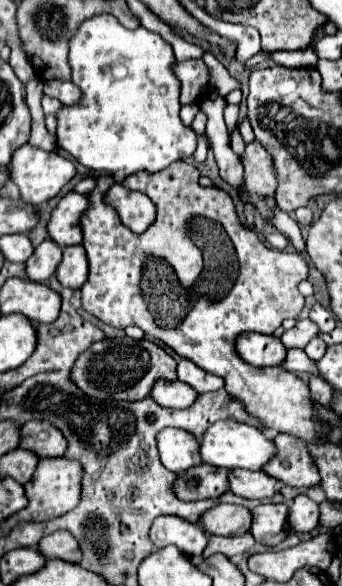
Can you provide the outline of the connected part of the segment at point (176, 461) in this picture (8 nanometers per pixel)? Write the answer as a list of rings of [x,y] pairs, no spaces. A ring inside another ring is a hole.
[[[164,428],[156,436],[156,444],[164,468],[174,474],[192,468],[192,456],[198,452],[198,442],[192,434],[176,428]]]

